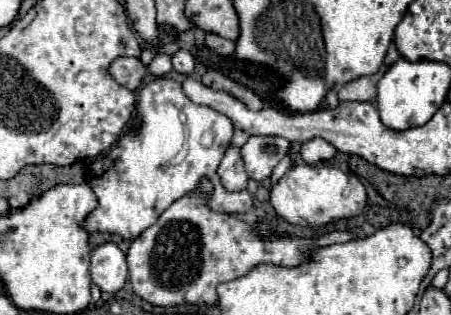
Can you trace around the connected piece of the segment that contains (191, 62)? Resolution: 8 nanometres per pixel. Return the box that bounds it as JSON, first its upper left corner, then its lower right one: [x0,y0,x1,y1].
[171,49,195,75]

